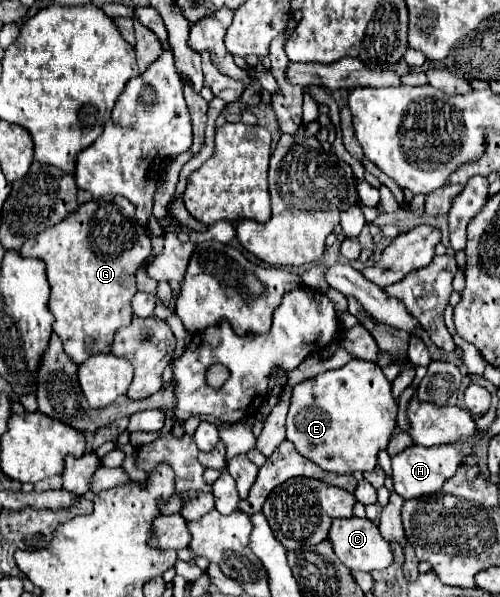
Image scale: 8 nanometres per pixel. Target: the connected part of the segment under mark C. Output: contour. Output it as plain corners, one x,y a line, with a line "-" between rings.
338,518
328,534
336,556
350,570
384,570
392,562
388,542
380,536
378,526
368,518

